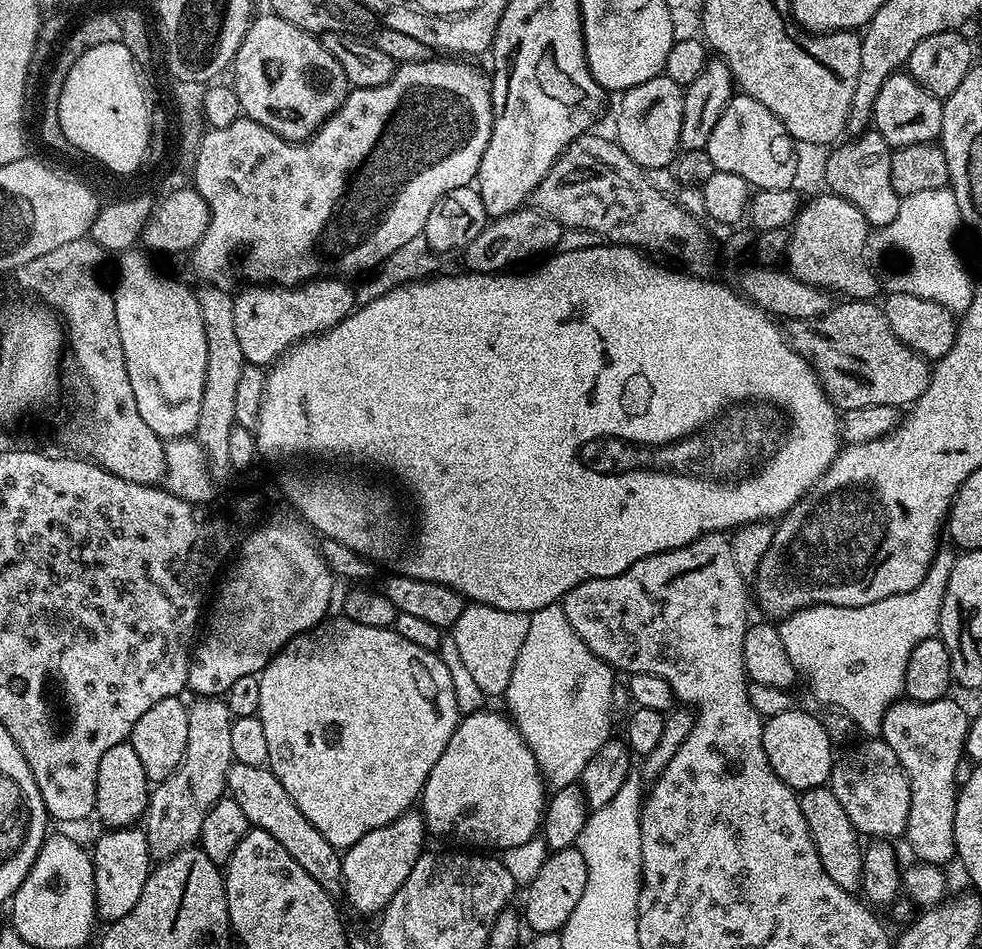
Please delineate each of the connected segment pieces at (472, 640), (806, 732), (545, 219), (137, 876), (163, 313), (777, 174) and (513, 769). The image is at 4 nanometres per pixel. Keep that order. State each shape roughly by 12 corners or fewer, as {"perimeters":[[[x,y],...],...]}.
{"perimeters":[[[465,603],[450,629],[485,697],[503,697],[529,613]],[[793,706],[765,719],[762,750],[794,790],[829,783],[832,740]],[[530,206],[488,221],[465,269],[505,271],[553,251],[563,225]],[[143,827],[91,845],[96,915],[126,918],[154,864]],[[119,253],[114,318],[138,414],[196,431],[206,330],[195,291]],[[733,95],[709,136],[718,171],[791,188],[797,141],[762,102]],[[503,711],[457,724],[418,801],[472,850],[541,831],[546,781]]]}

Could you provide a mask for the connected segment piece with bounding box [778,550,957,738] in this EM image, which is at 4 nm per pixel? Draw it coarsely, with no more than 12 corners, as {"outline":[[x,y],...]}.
{"outline":[[957,553],[913,592],[779,621],[824,704],[868,738],[937,635]]}

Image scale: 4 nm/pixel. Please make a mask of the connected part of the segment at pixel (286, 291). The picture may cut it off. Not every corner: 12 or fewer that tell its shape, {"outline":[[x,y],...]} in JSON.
{"outline":[[340,278],[233,295],[245,361],[271,366],[357,307]]}

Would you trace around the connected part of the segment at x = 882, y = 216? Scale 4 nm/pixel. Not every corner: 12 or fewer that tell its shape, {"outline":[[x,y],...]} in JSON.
{"outline":[[874,130],[837,143],[827,191],[858,206],[873,229],[902,199],[894,150]]}

